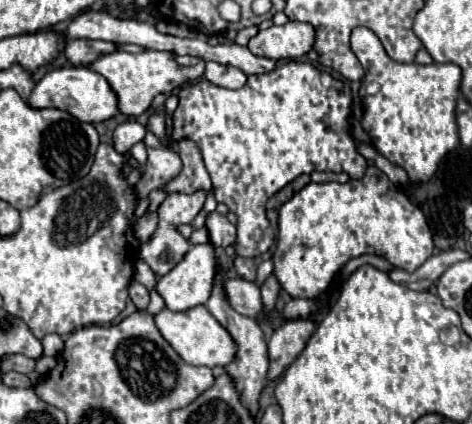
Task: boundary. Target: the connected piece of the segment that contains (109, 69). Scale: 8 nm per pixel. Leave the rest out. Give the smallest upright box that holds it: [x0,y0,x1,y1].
[89,50,205,116]

